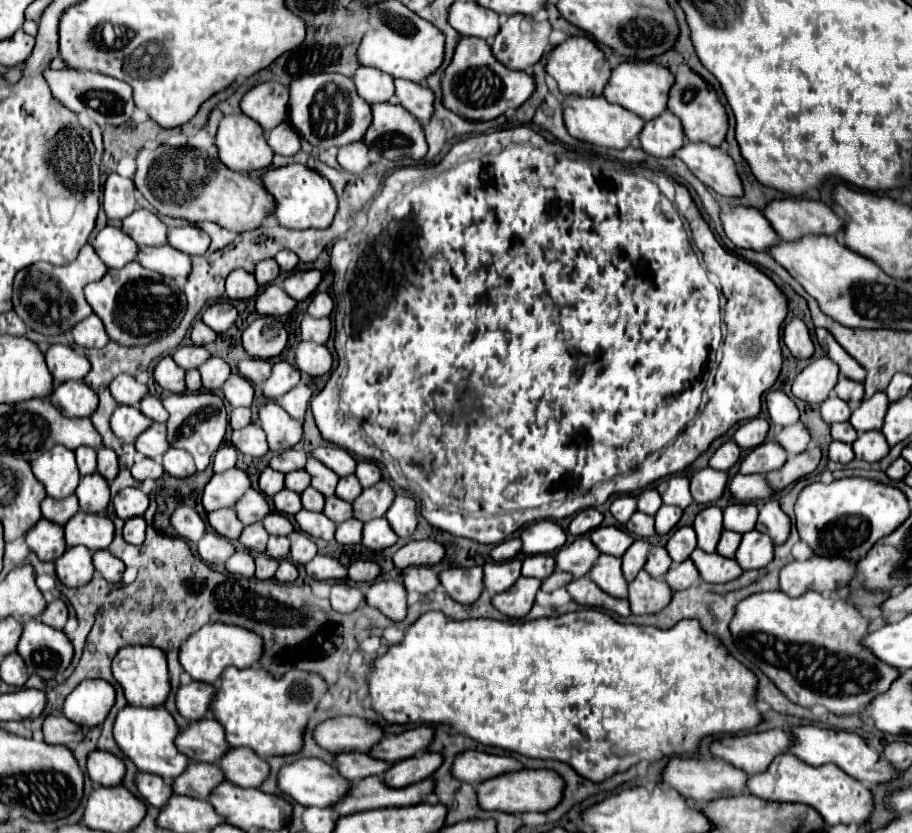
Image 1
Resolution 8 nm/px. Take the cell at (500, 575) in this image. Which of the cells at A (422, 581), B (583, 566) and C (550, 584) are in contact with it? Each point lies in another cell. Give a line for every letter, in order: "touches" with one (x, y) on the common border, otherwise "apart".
A: apart
B: apart
C: apart

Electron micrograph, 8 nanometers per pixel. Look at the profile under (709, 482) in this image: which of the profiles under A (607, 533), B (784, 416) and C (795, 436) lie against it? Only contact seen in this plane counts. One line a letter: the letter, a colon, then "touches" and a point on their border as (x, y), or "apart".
A: apart
B: apart
C: apart

